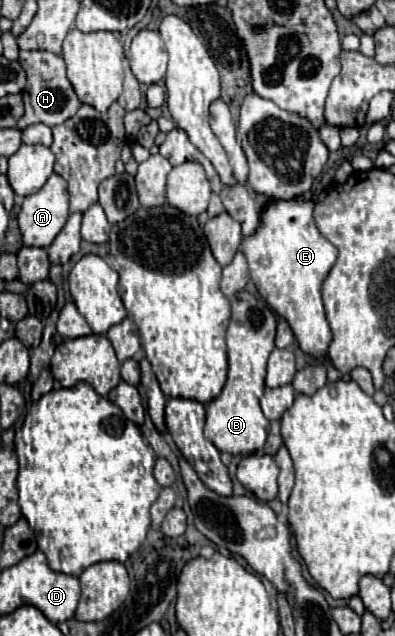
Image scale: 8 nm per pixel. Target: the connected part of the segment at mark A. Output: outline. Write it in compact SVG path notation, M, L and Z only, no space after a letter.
M53 173L47 179L47 183L37 193L25 197L25 201L21 205L21 213L19 213L17 221L19 221L19 229L21 229L21 235L23 235L23 245L47 249L53 243L53 239L59 235L59 231L63 229L67 217L69 217L67 183L65 183L65 179L61 179L59 175Z

